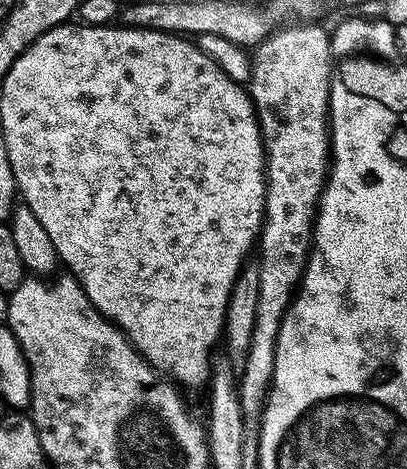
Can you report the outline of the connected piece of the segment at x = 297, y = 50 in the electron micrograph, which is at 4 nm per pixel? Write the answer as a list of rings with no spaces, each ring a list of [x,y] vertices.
[[[289,24],[277,29],[255,46],[250,57],[250,96],[260,123],[260,135],[266,158],[266,196],[264,213],[266,220],[258,237],[260,261],[258,268],[258,317],[254,319],[254,331],[248,353],[242,359],[244,370],[238,373],[240,406],[245,418],[256,419],[263,414],[264,402],[272,384],[272,356],[276,350],[276,336],[280,321],[288,309],[298,282],[304,276],[306,258],[310,252],[310,234],[326,174],[330,168],[330,110],[328,95],[332,88],[334,54],[329,30],[320,25]]]

